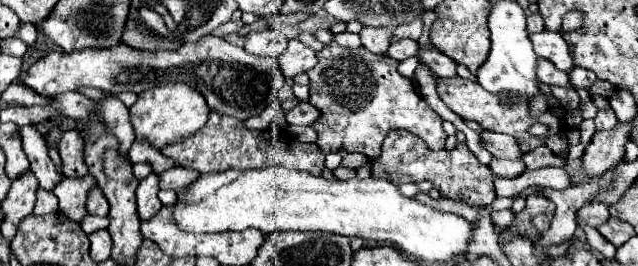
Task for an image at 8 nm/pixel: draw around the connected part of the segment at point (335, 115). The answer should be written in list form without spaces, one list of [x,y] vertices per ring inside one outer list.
[[[329,41],[317,51],[317,59],[317,65],[307,73],[311,79],[309,103],[321,111],[313,129],[319,137],[317,145],[325,155],[343,149],[349,153],[363,153],[373,161],[381,155],[383,139],[393,129],[407,129],[435,151],[445,147],[447,133],[441,127],[441,117],[417,93],[415,83],[399,75],[393,57],[387,53],[371,53],[363,45],[347,49]]]

